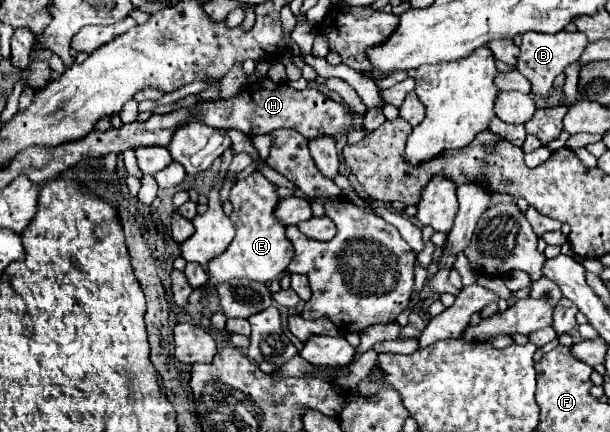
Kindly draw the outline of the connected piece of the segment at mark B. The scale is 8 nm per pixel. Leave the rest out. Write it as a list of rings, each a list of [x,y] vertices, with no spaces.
[[[560,31],[556,35],[544,35],[544,33],[524,33],[522,45],[520,45],[520,57],[516,69],[532,83],[532,93],[540,93],[540,97],[548,97],[552,91],[552,81],[558,73],[562,73],[568,65],[576,63],[580,55],[584,53],[584,47],[588,45],[588,37],[584,33],[568,33]]]

